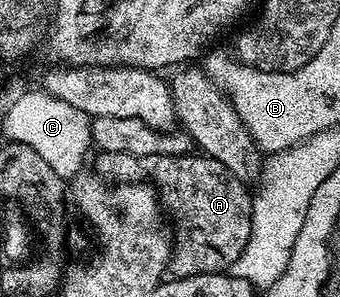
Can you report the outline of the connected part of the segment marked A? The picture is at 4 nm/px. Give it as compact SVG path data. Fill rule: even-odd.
M100 152L98 154L99 158L95 161L95 166L93 166L94 172L98 176L106 179L108 182L115 183L117 179L123 179L125 183L131 183L127 181L143 181L148 177L153 184L159 188L159 197L161 200L167 204L167 209L171 212L171 217L175 220L175 233L173 229L173 248L171 251L171 261L167 264L167 273L170 274L172 278L176 277L192 277L193 275L209 275L210 273L221 273L230 270L231 265L235 260L245 251L246 243L249 241L250 237L250 223L251 223L251 205L252 205L252 194L247 189L248 186L241 179L237 179L237 175L233 175L229 171L229 167L225 167L225 163L217 163L217 159L208 157L206 155L184 155L182 157L170 157L169 155L145 155L144 157L134 157L133 155L123 155L118 157L116 153L105 153Z

